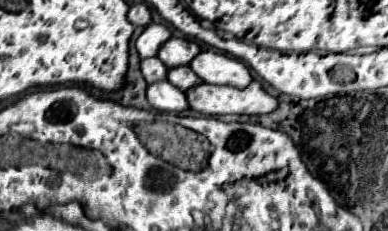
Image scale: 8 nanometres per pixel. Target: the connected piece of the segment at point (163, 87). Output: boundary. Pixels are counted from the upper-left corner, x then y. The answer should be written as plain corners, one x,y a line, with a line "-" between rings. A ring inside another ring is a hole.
159,82
159,84
149,84
149,104
151,108
159,112
185,112
189,110
187,96
175,88
171,82

